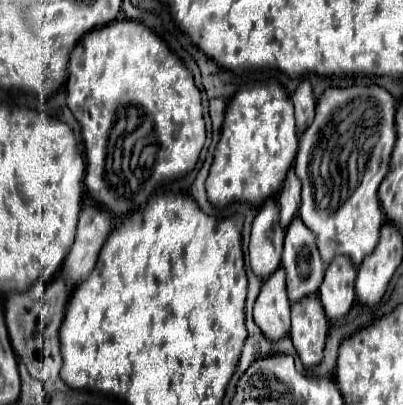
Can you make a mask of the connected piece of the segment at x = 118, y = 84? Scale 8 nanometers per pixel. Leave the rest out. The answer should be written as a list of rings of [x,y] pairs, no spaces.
[[[115,20],[83,36],[73,48],[66,81],[67,104],[81,124],[89,194],[109,212],[127,214],[147,202],[151,192],[171,176],[189,174],[205,144],[205,120],[199,88],[185,64],[169,50],[163,38],[137,20]]]

